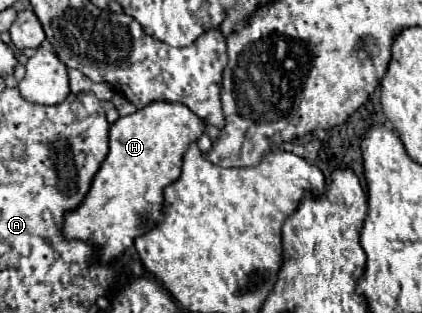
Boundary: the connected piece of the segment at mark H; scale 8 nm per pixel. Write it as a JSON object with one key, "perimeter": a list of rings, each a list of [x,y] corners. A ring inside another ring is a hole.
{"perimeter":[[[153,102],[119,118],[109,130],[109,154],[95,174],[89,194],[77,210],[65,214],[63,234],[93,244],[103,262],[119,258],[135,236],[163,218],[163,188],[181,176],[183,156],[203,132],[203,120],[185,104]]]}

